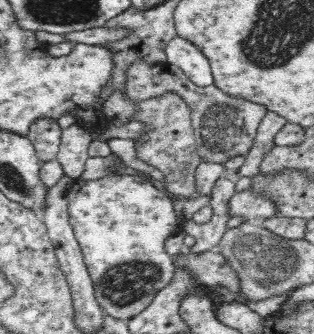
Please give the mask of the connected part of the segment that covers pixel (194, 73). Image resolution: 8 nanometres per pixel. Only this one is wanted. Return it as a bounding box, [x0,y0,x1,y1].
[163,36,214,86]

